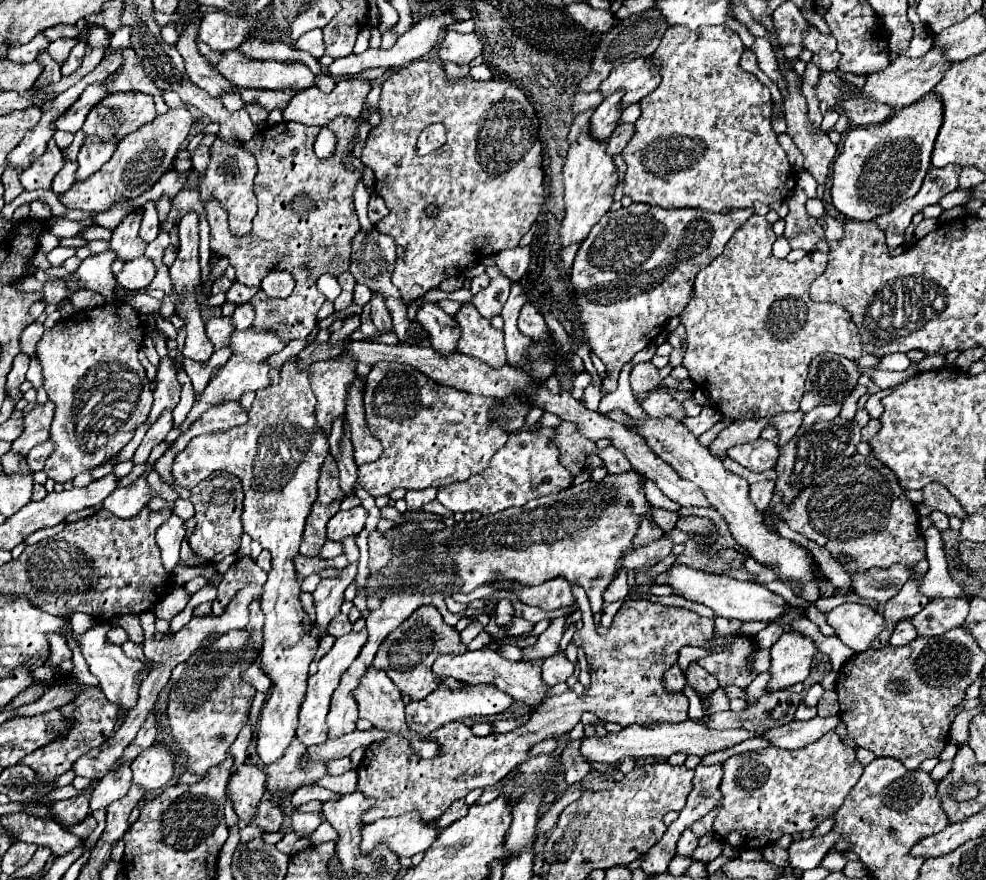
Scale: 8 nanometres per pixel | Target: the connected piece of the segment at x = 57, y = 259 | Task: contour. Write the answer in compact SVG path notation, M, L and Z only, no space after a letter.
M58 246L58 248L54 248L52 252L48 252L46 256L48 256L48 260L50 260L52 266L62 266L64 260L70 258L70 256L74 256L74 254L76 254L74 248L62 248L62 246Z

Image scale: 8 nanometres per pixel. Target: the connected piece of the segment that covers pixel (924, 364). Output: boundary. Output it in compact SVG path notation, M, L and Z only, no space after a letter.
M930 354L930 356L926 356L920 362L920 370L936 370L936 368L944 368L946 364L948 364L946 356L942 356L942 354Z

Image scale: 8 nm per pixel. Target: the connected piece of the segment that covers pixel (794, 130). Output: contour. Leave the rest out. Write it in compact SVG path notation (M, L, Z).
M780 70L782 76L788 80L788 98L784 100L784 108L786 108L786 122L788 122L788 136L796 142L796 146L802 150L804 154L804 170L812 174L812 178L822 184L826 182L828 178L828 172L830 172L830 164L836 156L836 144L830 142L830 138L826 136L826 132L822 132L820 128L814 128L812 122L808 120L808 106L806 106L806 98L802 96L800 92L800 86L798 86L798 74L794 70Z

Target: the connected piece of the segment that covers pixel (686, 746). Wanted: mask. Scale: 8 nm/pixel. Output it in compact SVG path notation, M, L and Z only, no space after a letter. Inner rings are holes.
M684 720L678 724L668 724L668 722L658 722L658 724L648 724L648 726L626 726L620 732L608 732L606 736L592 736L592 738L582 738L582 754L586 760L598 760L598 762L618 762L622 758L634 756L634 758L644 758L644 756L672 756L676 752L686 752L686 754L696 754L696 756L706 756L730 746L736 746L744 740L758 738L762 732L750 732L750 730L708 730L704 728L702 722L694 720Z

